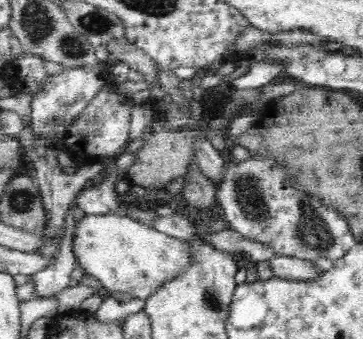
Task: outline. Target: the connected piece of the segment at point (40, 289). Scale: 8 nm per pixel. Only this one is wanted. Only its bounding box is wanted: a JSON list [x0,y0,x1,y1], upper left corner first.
[32,210,76,298]

